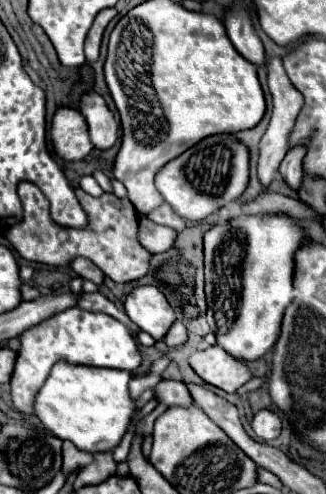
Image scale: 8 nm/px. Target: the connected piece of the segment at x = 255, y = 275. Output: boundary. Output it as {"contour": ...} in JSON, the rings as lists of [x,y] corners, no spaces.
{"contour":[[[241,215],[241,217],[227,221],[227,223],[219,223],[205,233],[205,295],[207,295],[207,307],[209,307],[207,309],[207,321],[209,321],[211,331],[217,337],[217,345],[221,345],[225,351],[229,351],[231,357],[241,359],[241,361],[255,361],[273,349],[273,345],[279,337],[279,331],[281,331],[283,311],[293,299],[293,253],[297,251],[297,247],[305,239],[307,239],[305,229],[287,215]]]}

